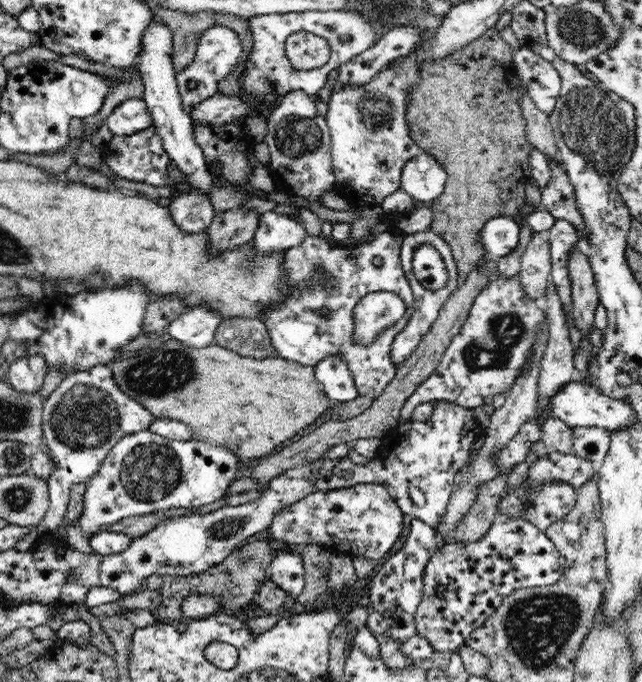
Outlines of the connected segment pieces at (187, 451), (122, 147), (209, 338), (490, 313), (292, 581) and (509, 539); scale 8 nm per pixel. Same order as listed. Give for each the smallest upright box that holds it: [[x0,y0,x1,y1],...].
[[77,430,238,539],[103,125,172,187],[166,306,223,346],[398,275,542,424],[266,550,305,596],[415,518,566,654]]

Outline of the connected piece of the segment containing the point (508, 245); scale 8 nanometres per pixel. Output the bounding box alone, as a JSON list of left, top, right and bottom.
[479,216,520,256]

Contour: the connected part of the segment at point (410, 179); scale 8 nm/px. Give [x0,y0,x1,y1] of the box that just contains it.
[401,151,447,202]

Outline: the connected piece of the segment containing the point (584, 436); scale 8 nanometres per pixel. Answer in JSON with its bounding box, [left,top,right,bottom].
[571,427,610,465]

